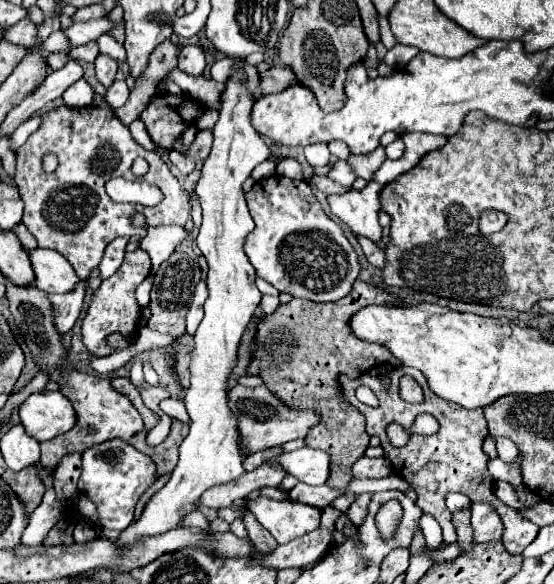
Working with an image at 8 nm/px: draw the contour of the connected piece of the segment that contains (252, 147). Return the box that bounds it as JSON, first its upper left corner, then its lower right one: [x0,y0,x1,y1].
[119,68,271,542]

